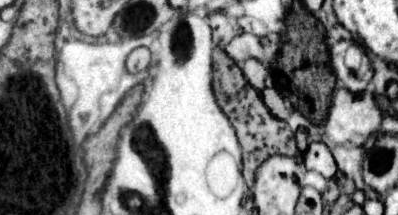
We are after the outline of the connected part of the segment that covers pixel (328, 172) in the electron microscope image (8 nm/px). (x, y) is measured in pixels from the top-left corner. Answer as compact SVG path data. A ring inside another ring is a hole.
M312 142L308 146L308 150L304 152L304 166L308 170L314 170L314 172L322 174L324 178L332 178L338 170L336 162L334 162L334 156L324 142Z

